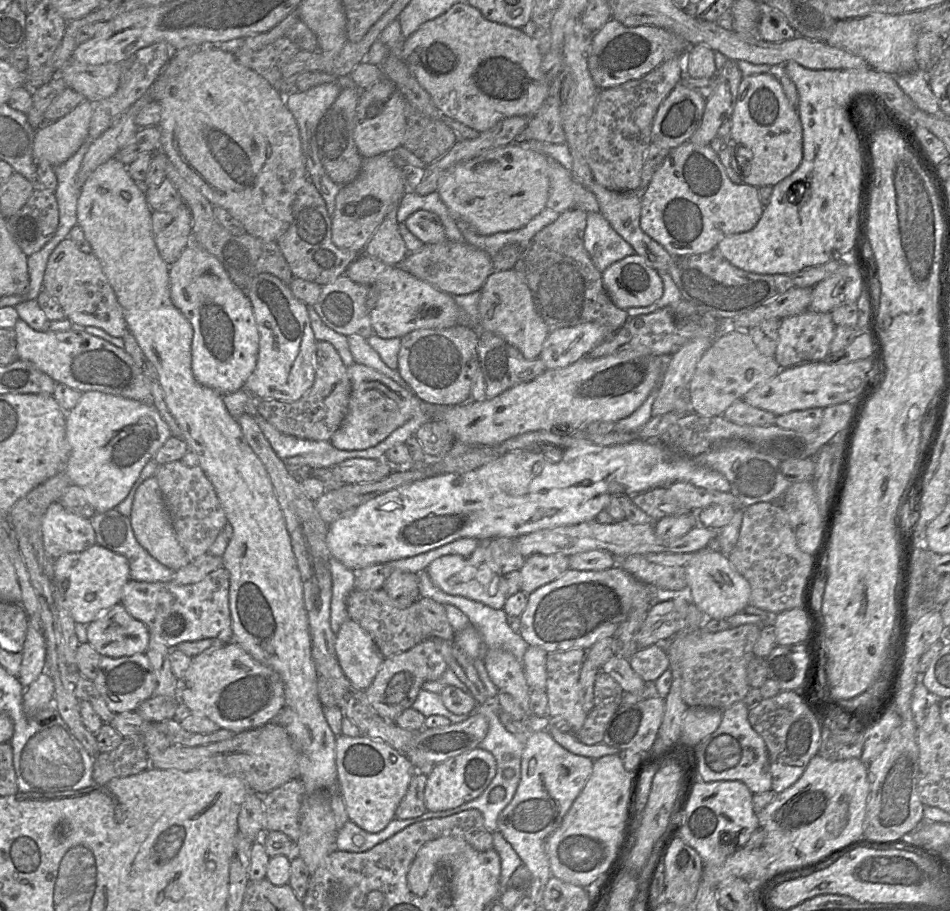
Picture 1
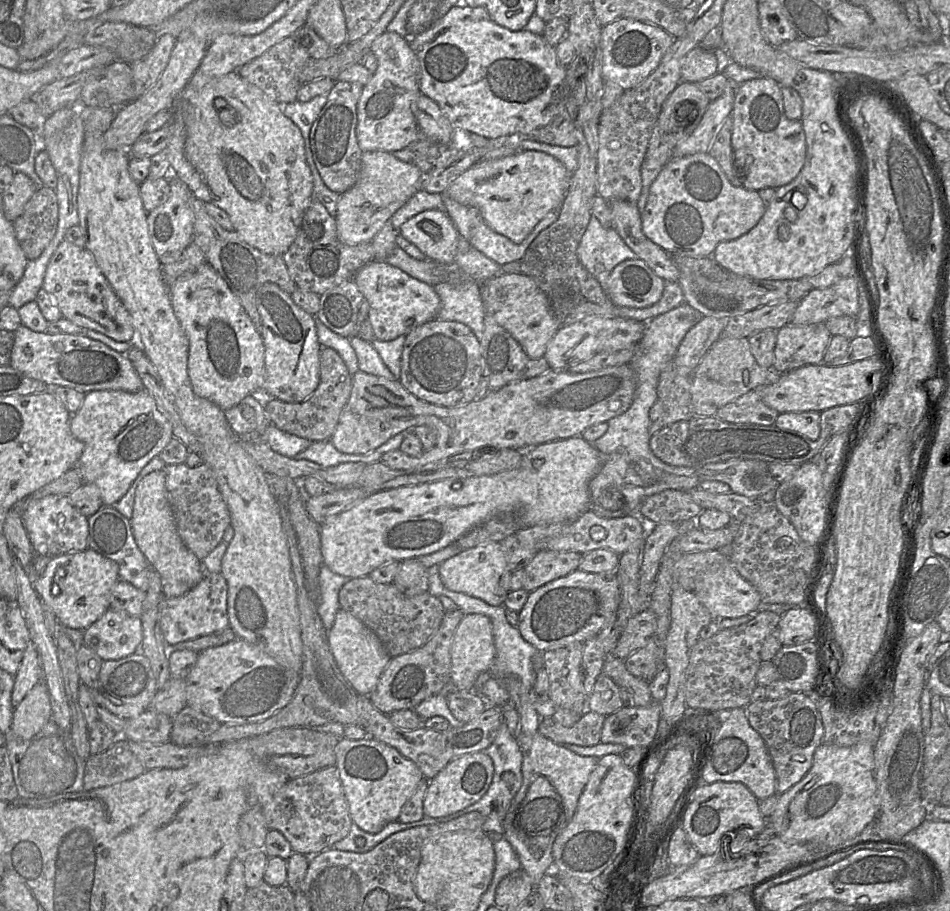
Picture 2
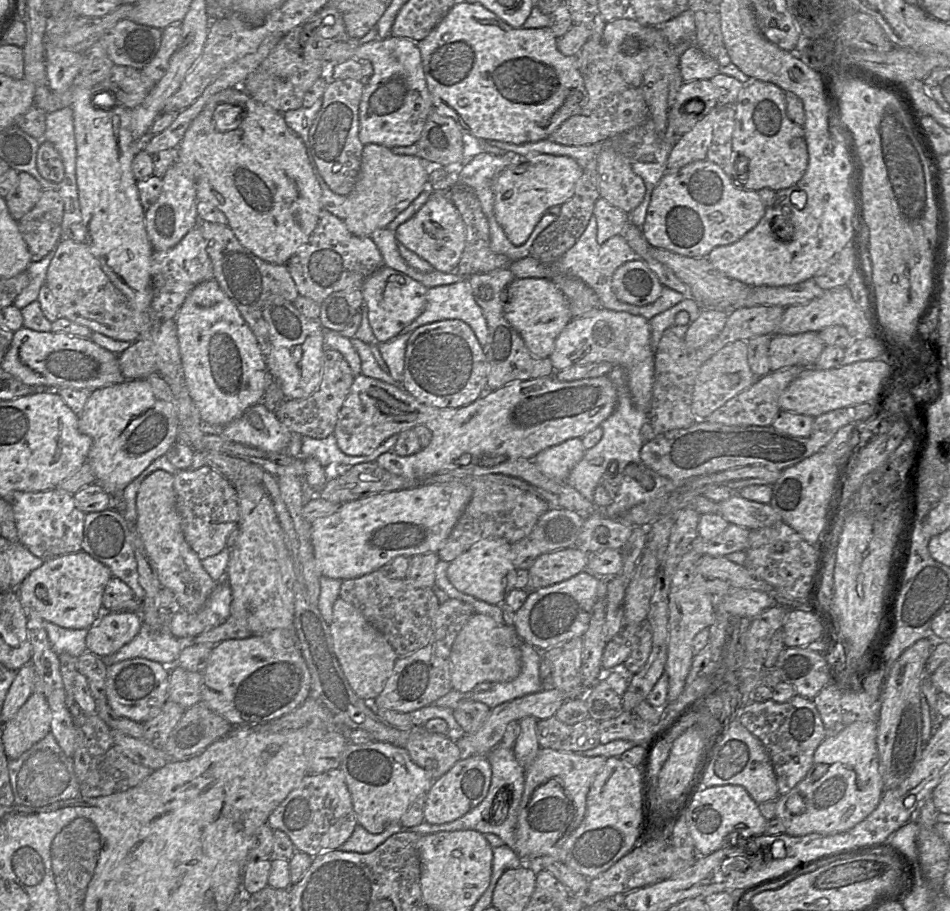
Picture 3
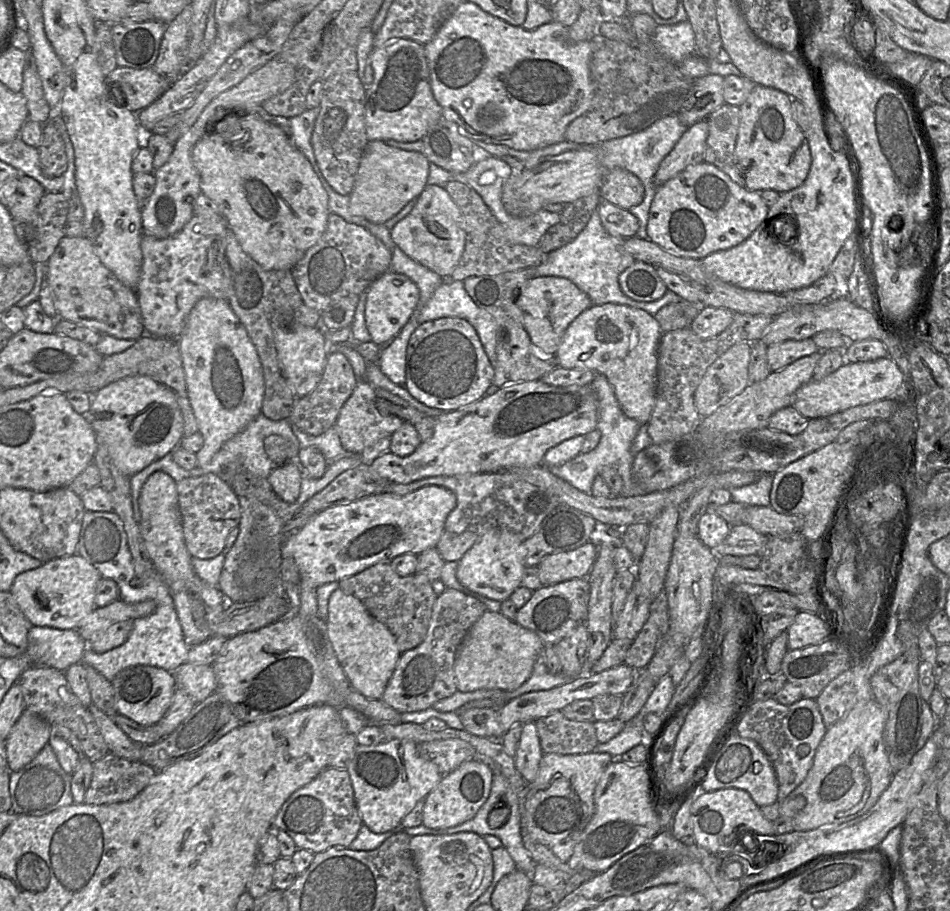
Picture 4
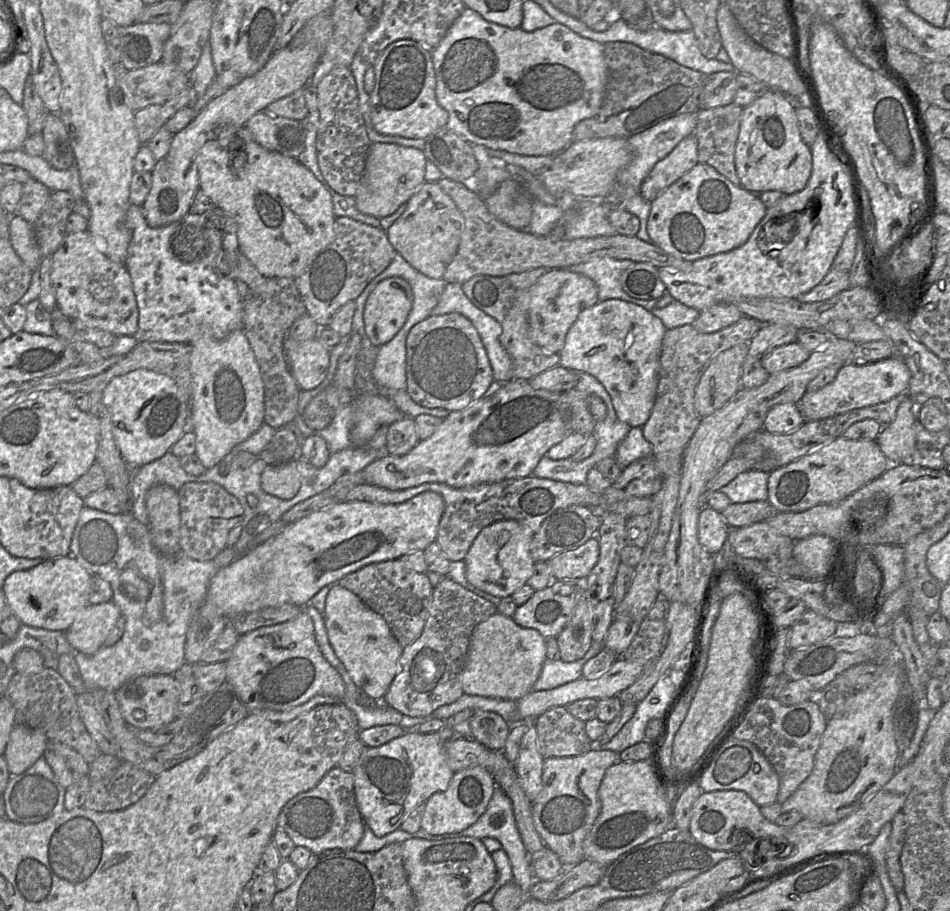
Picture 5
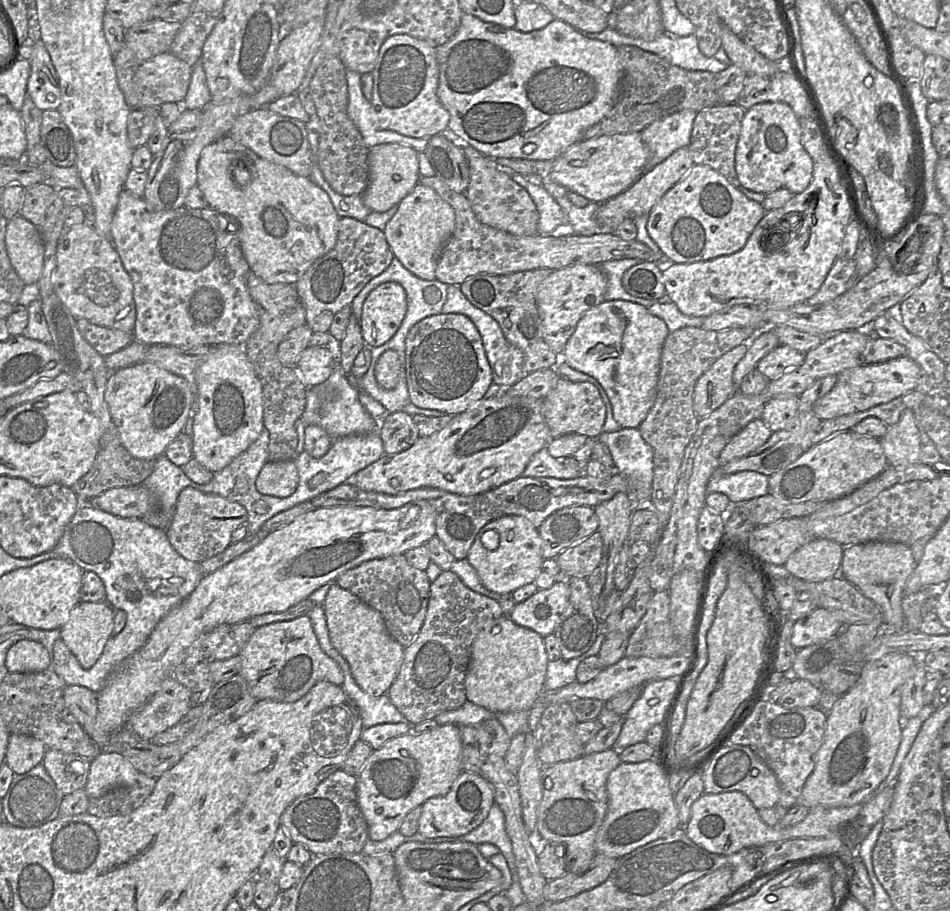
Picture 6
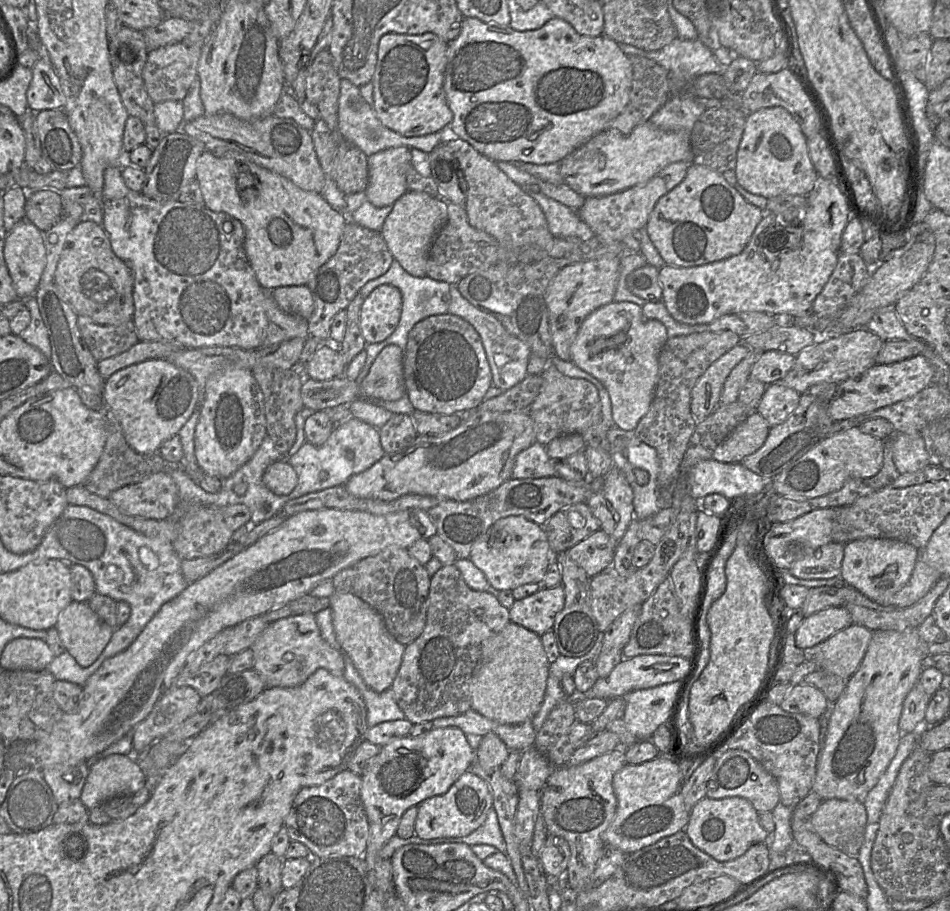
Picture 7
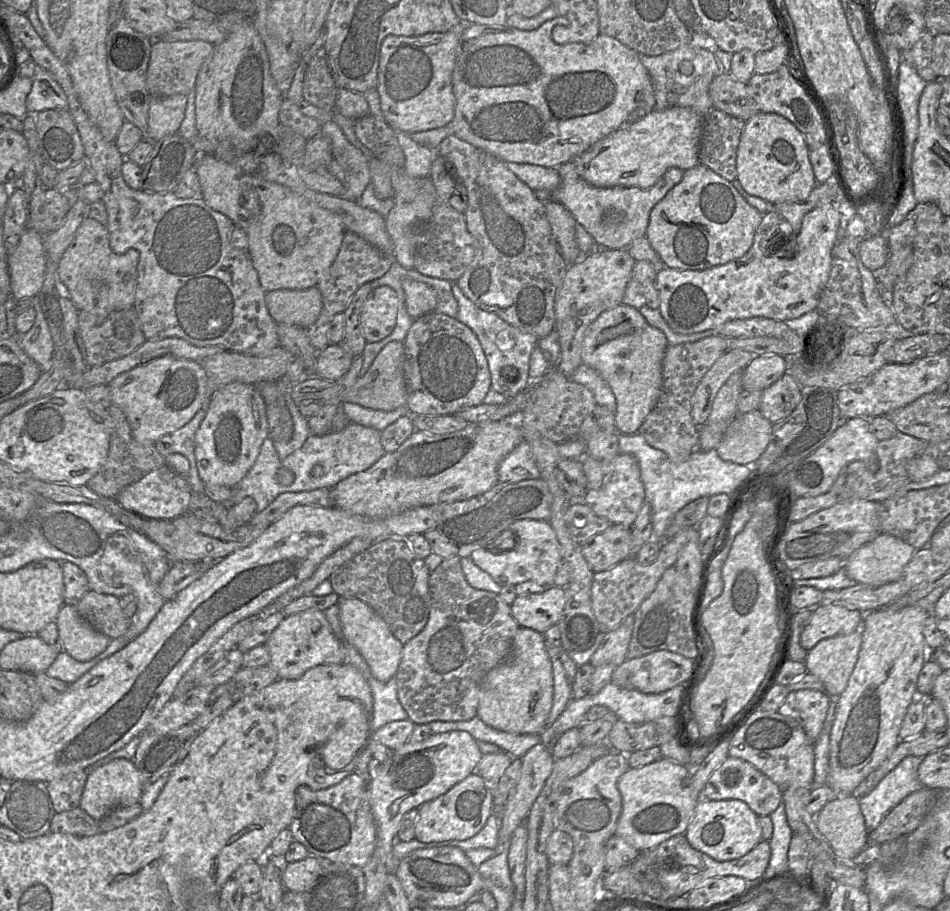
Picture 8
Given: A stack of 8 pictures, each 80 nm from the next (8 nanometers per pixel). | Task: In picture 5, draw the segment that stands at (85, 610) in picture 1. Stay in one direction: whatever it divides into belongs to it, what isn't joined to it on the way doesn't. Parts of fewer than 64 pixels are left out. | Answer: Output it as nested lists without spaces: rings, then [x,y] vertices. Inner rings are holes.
[[[74,557],[44,560],[34,568],[9,575],[2,586],[6,601],[22,625],[66,631],[88,605],[92,574]]]

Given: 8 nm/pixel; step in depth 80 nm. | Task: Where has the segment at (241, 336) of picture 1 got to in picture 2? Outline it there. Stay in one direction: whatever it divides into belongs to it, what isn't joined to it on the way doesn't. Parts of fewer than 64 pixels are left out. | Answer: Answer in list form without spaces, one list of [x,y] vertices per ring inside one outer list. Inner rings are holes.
[[[206,262],[196,272],[190,275],[183,275],[179,277],[170,287],[169,291],[174,314],[180,322],[180,325],[189,340],[187,371],[193,392],[197,396],[215,403],[223,411],[239,404],[246,396],[250,394],[257,394],[258,396],[262,396],[263,393],[260,391],[260,389],[264,376],[264,345],[261,334],[259,332],[259,329],[257,329],[257,327],[253,324],[247,315],[239,299],[232,293],[227,283],[220,276],[220,274],[209,263]]]

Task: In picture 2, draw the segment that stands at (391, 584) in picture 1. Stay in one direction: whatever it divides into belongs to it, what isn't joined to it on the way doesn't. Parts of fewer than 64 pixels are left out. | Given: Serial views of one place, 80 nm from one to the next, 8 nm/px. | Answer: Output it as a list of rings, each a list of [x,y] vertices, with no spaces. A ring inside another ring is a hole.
[[[419,559],[401,562],[392,582],[406,596],[415,596],[428,591],[428,568]]]

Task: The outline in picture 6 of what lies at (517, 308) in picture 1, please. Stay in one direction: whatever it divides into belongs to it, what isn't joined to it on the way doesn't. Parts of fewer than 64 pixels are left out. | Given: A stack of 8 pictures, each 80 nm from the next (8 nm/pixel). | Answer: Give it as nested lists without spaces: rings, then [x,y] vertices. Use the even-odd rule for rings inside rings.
[[[578,264],[553,270],[537,289],[536,302],[541,317],[542,336],[560,357],[585,312],[605,301],[607,278],[598,265]]]

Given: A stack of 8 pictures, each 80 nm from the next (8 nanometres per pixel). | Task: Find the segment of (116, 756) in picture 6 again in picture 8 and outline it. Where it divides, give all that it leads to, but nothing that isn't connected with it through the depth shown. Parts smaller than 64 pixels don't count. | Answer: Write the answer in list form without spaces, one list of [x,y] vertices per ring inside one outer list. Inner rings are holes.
[[[112,760],[102,766],[92,766],[82,792],[79,807],[94,820],[100,821],[118,807],[137,803],[142,795],[140,774],[133,760]]]

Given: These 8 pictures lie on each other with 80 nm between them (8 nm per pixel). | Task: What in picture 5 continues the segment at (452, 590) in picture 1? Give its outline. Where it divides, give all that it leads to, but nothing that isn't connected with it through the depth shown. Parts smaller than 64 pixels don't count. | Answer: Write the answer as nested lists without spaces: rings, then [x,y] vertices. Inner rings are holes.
[[[514,520],[497,521],[483,528],[463,559],[468,582],[500,599],[513,595],[527,584],[533,574],[535,562],[530,554],[532,536]]]

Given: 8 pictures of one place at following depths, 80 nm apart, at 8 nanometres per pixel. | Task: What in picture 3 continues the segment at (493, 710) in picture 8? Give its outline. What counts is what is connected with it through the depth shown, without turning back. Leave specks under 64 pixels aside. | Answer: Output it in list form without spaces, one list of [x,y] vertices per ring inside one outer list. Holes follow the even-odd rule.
[[[475,613],[456,636],[450,653],[453,690],[467,693],[482,682],[509,682],[521,670],[521,638],[514,626],[498,624],[485,614]]]

